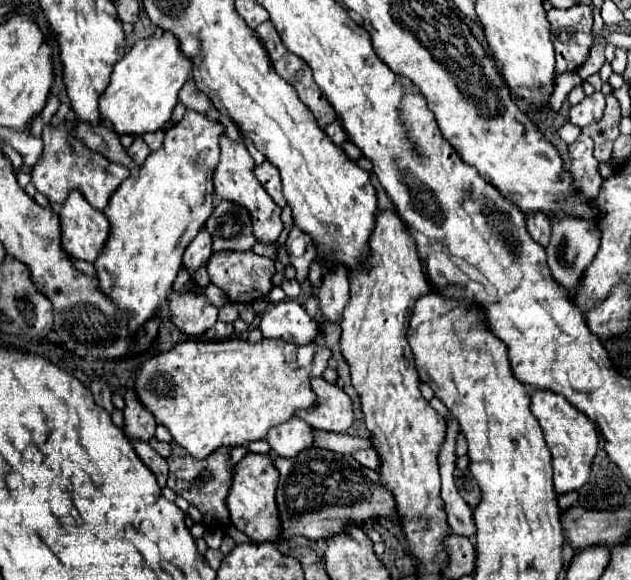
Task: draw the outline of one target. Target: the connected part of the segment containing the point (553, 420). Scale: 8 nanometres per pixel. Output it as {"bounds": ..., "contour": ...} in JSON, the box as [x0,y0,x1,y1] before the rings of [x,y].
{"bounds":[532,390,598,494],"contour":[[[536,390],[532,394],[532,414],[538,418],[544,432],[544,440],[552,452],[556,494],[580,490],[588,482],[592,460],[598,450],[598,430],[594,422],[586,414],[576,410],[564,396],[548,390]]]}

